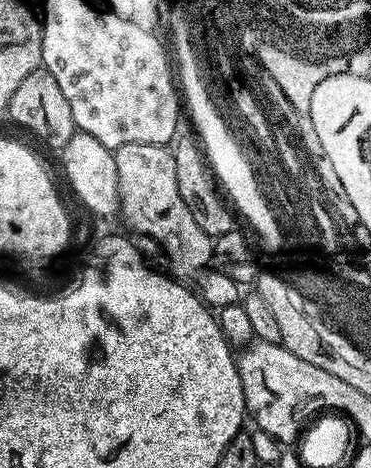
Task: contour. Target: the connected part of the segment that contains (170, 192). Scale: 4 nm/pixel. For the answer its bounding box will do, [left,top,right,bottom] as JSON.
[113,143,243,311]

